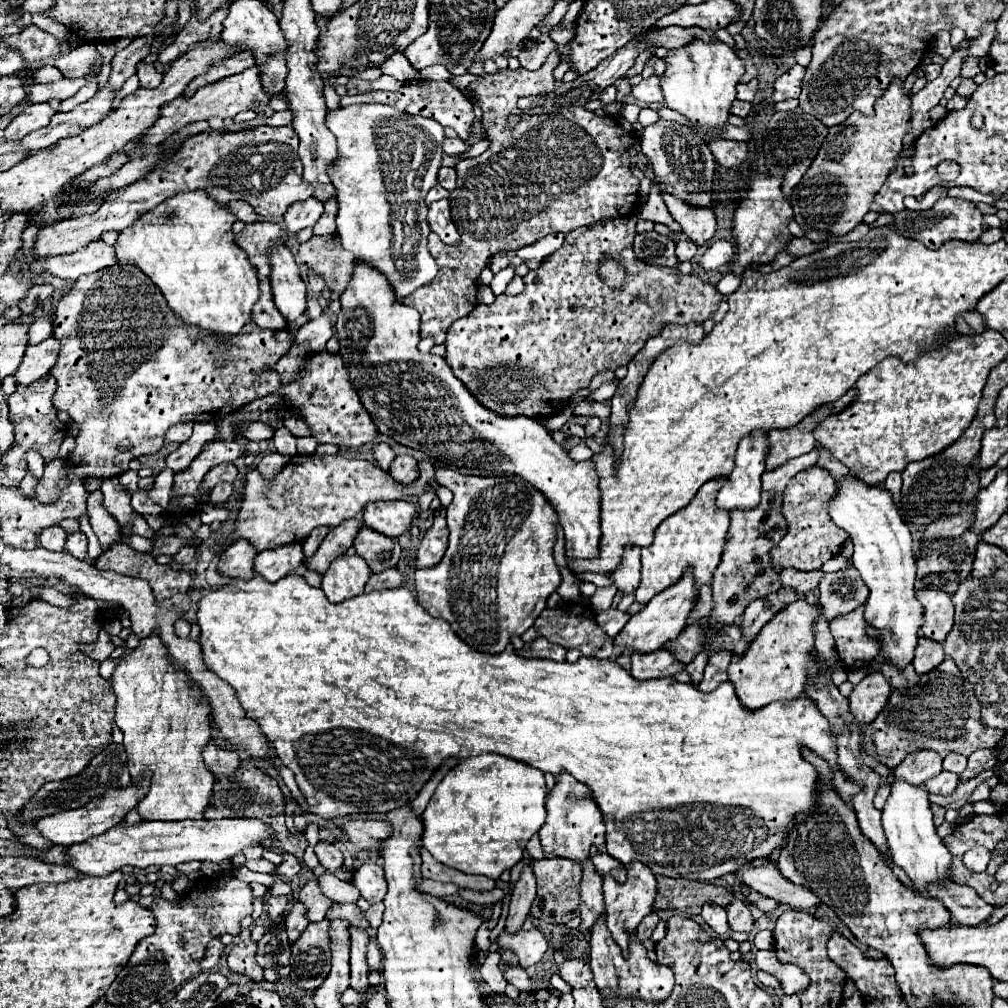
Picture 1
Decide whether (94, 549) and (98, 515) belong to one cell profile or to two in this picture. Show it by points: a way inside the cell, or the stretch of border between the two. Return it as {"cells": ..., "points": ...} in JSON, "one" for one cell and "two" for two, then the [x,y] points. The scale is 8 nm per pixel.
{"cells":"two","points":[[87,512],[91,527],[97,534],[101,547],[104,550]]}

